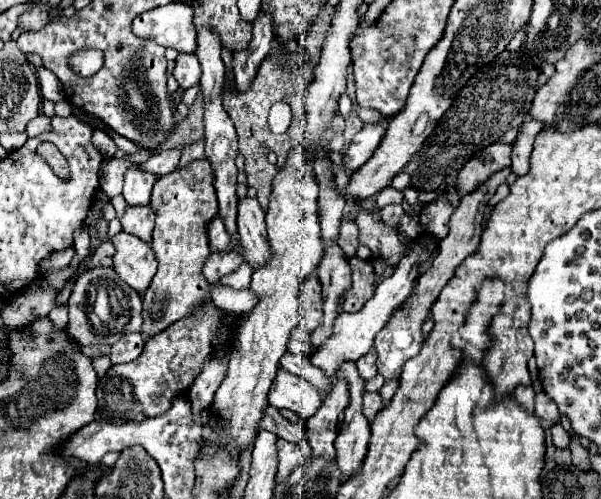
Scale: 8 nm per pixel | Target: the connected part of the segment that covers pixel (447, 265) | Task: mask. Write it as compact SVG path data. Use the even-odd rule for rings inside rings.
M502 169L498 173L494 173L488 181L484 181L474 193L468 193L466 197L460 199L458 209L454 211L452 219L450 219L450 233L446 235L446 239L440 241L438 247L438 255L434 257L432 265L418 277L418 283L414 287L414 291L410 293L410 297L392 313L388 325L384 325L384 329L376 335L376 349L378 349L378 373L384 379L398 379L404 361L408 361L410 357L414 357L420 349L422 349L422 341L424 335L420 331L422 323L428 319L430 315L430 307L434 305L438 293L442 291L442 287L448 283L448 279L454 275L454 269L468 257L472 255L478 245L480 245L480 235L482 235L482 219L484 219L484 209L490 201L490 197L496 193L496 187L500 183L506 181L506 177L510 175L512 169Z

